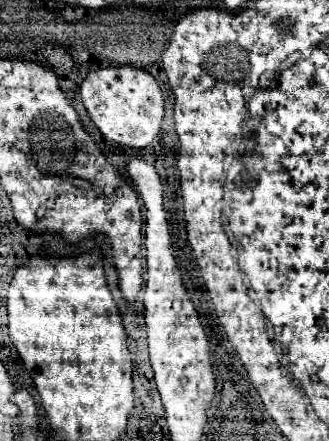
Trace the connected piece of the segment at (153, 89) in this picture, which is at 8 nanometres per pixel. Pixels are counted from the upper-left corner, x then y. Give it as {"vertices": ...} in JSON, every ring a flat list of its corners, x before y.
{"vertices":[[99,66,89,72,81,84,81,100,99,132,119,146,143,150,161,130,163,94,159,84,149,72,135,66]]}

